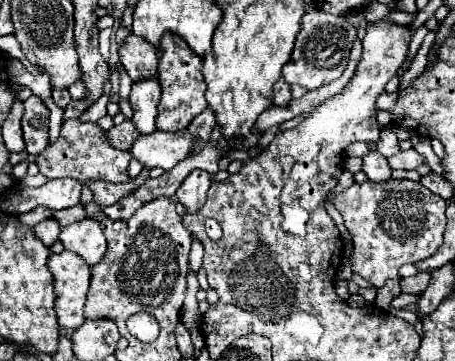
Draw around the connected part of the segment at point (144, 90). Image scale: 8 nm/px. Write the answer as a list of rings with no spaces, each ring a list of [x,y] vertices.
[[[156,78],[138,80],[132,84],[130,104],[134,110],[132,122],[142,134],[152,134],[156,130],[156,114],[160,102],[160,84]]]

